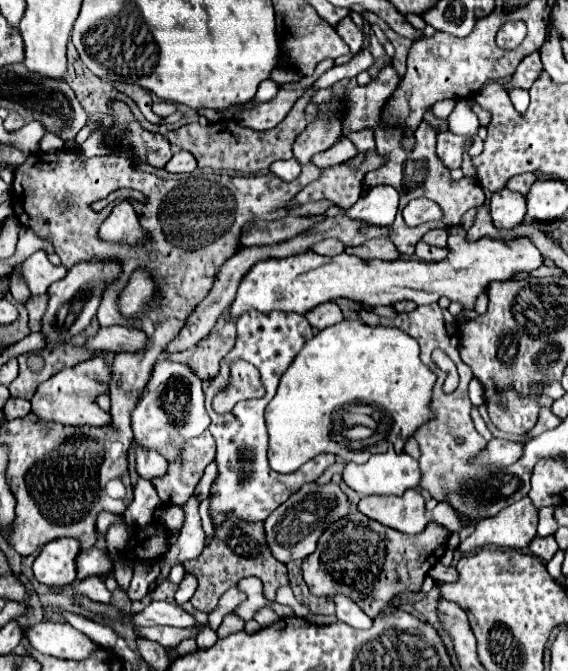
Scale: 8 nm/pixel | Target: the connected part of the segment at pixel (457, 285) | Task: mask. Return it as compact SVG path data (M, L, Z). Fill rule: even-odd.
M462 226L448 230L448 256L440 262L422 260L364 260L346 252L338 256L320 256L314 252L302 252L288 258L262 260L244 276L238 288L236 300L230 306L230 318L236 320L246 310L258 312L296 312L306 314L318 304L332 302L334 298L350 298L354 302L366 302L368 308L392 306L400 300L412 300L416 304L432 304L446 296L452 302L462 302L464 312L474 308L480 292L492 280L514 280L518 272L530 272L542 266L542 256L534 242L526 236L514 238L490 238L470 242Z

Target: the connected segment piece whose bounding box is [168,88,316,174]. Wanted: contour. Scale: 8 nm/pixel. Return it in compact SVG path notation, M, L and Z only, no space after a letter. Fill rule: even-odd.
M312 88L294 104L294 108L288 112L288 116L272 130L266 132L256 132L250 128L240 126L234 120L220 120L208 126L200 124L186 124L178 130L172 130L168 134L168 140L174 150L188 150L194 154L198 160L198 168L216 168L216 170L238 170L238 172L248 172L248 174L262 174L268 172L270 164L276 160L288 160L292 158L292 144L296 136L306 128L306 116L314 116L316 106L308 104L310 96L314 94ZM306 108L306 114L304 114Z

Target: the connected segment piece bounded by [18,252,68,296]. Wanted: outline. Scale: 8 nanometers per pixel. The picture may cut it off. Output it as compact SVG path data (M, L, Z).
M46 252L32 254L24 264L18 266L18 270L22 272L22 276L28 282L28 288L34 296L46 294L50 284L61 280L68 272L64 266L50 264Z

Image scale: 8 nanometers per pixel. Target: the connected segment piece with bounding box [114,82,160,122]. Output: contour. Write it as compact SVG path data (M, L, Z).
M116 82L114 88L116 88L118 92L122 92L122 94L126 94L126 96L130 96L130 98L138 104L138 108L140 108L140 112L144 114L146 120L150 120L150 122L158 122L158 120L160 120L160 118L158 118L156 114L152 114L152 110L150 110L152 98L150 98L148 90L140 88L140 86L136 86L136 84L124 84L124 82Z

